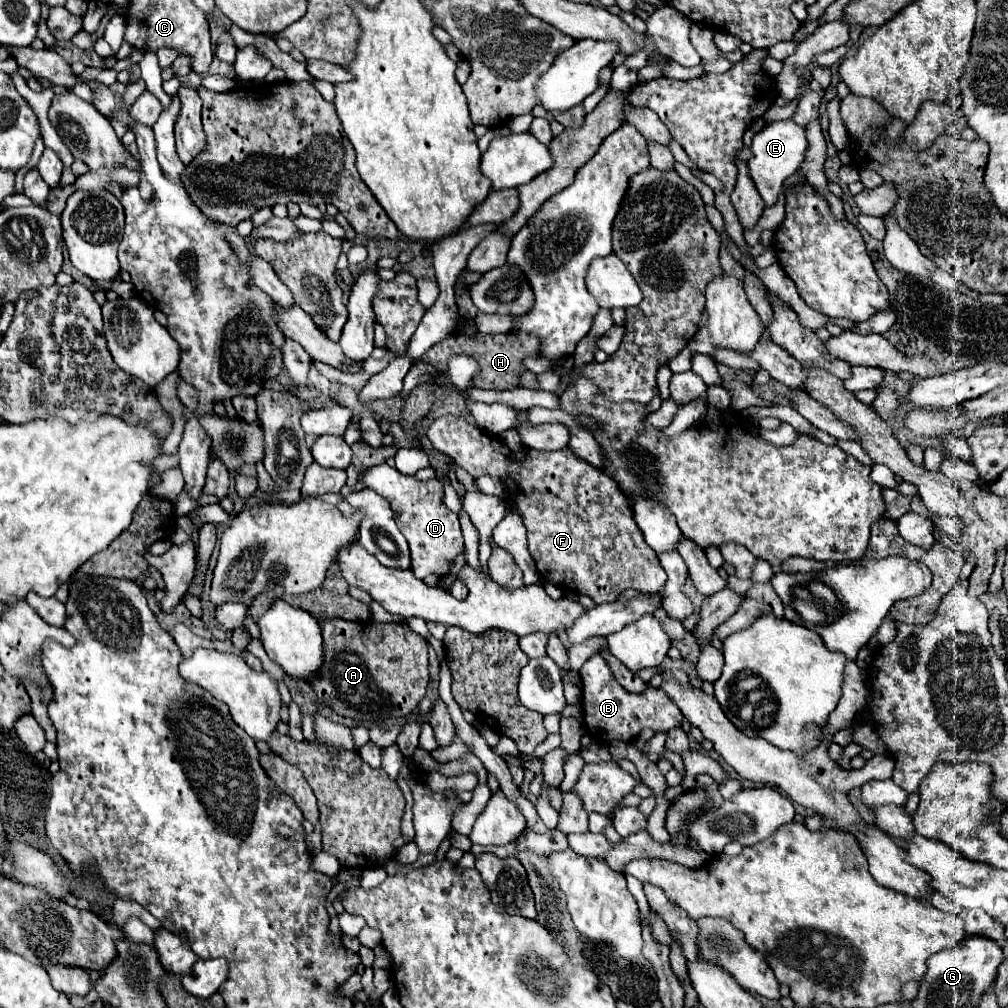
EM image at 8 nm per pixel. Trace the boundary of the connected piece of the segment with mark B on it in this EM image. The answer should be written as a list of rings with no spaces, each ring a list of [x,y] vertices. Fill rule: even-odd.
[[[594,654],[586,664],[580,668],[582,678],[582,710],[588,736],[598,744],[608,744],[612,740],[632,742],[644,728],[652,728],[654,732],[666,732],[682,724],[682,714],[678,706],[668,698],[668,694],[660,688],[646,686],[644,692],[634,694],[624,690],[614,674],[610,672],[608,664],[600,654]]]

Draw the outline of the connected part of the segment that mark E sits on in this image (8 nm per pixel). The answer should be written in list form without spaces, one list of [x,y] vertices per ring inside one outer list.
[[[792,120],[772,122],[766,128],[762,128],[762,132],[758,132],[754,136],[752,158],[748,160],[748,174],[750,174],[758,194],[766,202],[766,206],[776,204],[784,180],[800,170],[800,164],[802,164],[802,160],[806,156],[806,148],[808,148],[806,130],[802,126],[796,126]]]

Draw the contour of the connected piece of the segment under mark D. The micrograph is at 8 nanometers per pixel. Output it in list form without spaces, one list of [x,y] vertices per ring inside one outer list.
[[[388,464],[370,468],[364,474],[364,484],[382,494],[398,516],[398,528],[410,546],[410,568],[418,578],[438,574],[446,576],[454,566],[456,556],[464,550],[458,514],[448,510],[442,502],[442,482],[438,478],[418,482],[414,476],[404,476]]]

